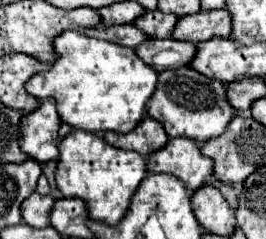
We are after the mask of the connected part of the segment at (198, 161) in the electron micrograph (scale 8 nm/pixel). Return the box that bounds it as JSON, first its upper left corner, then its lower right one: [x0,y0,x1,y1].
[148,138,214,192]

